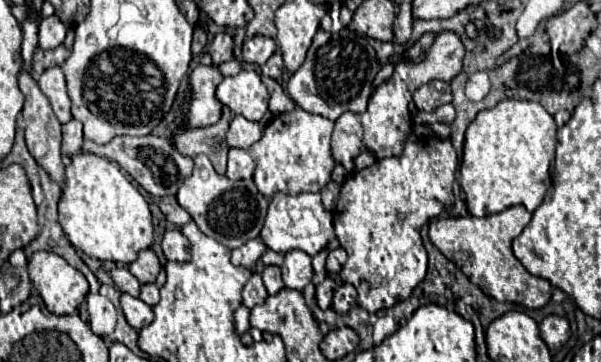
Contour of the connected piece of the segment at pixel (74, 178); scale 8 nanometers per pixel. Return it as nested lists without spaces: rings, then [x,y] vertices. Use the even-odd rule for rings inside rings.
[[[76,154],[72,164],[66,166],[66,186],[58,212],[64,234],[72,246],[96,260],[132,264],[138,258],[138,252],[150,248],[154,242],[148,202],[120,172],[116,162],[96,154]]]

